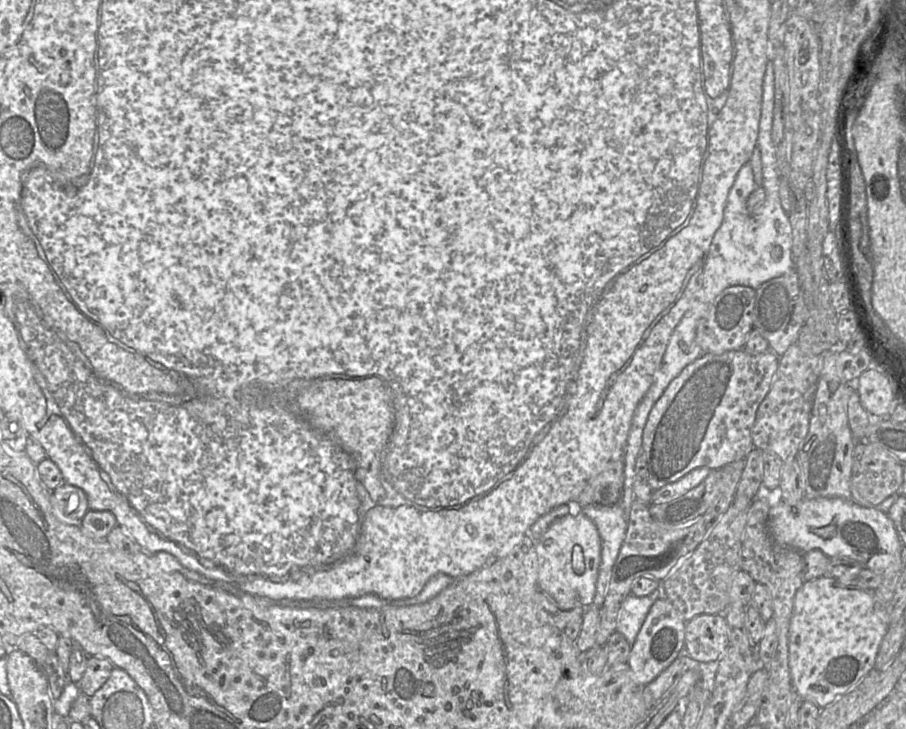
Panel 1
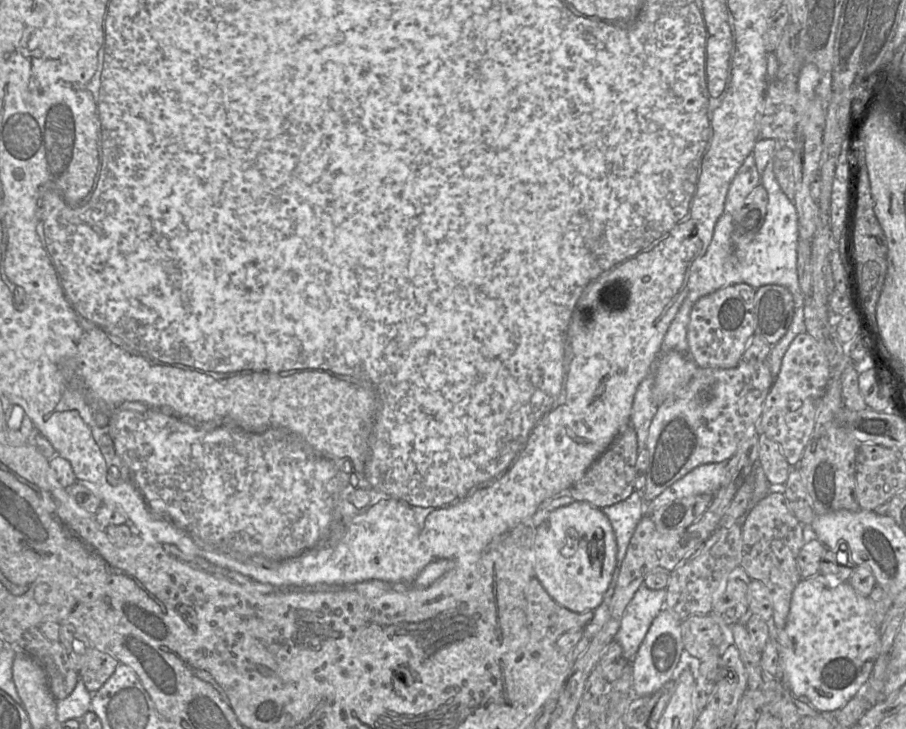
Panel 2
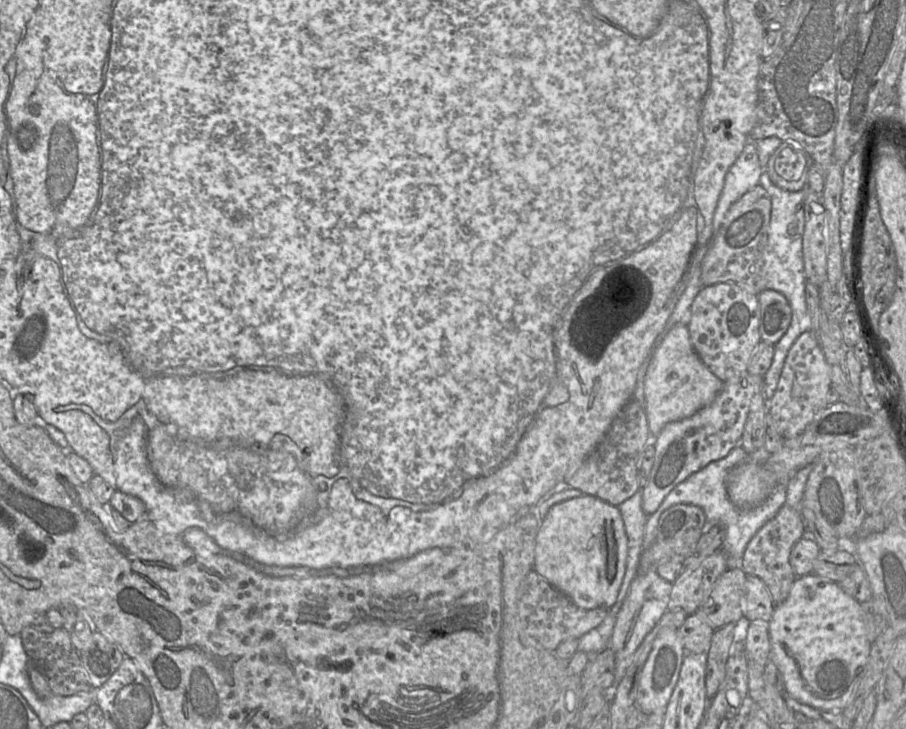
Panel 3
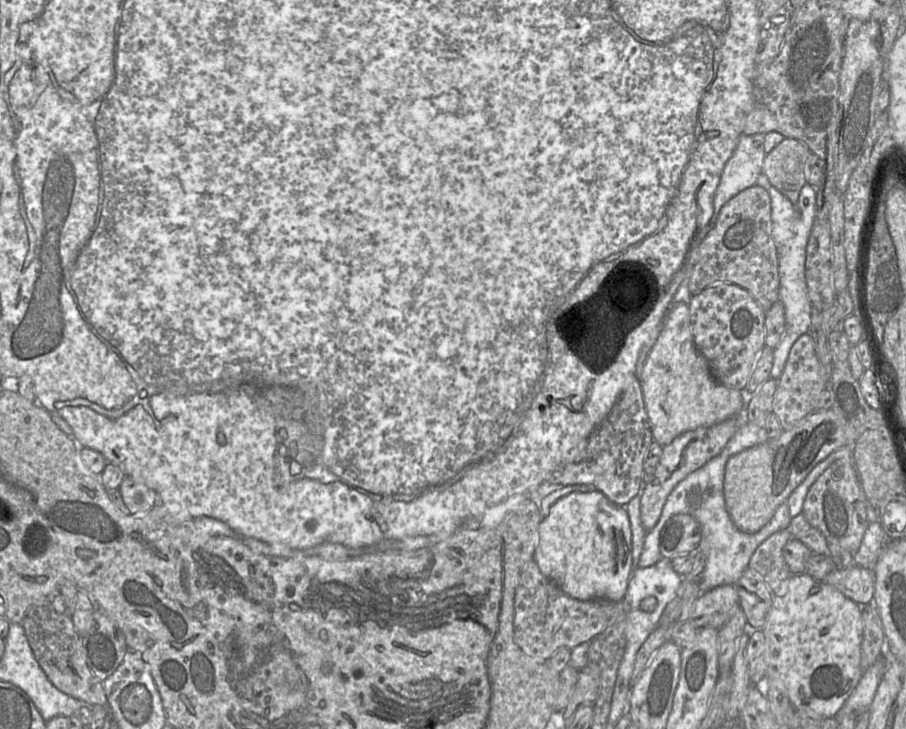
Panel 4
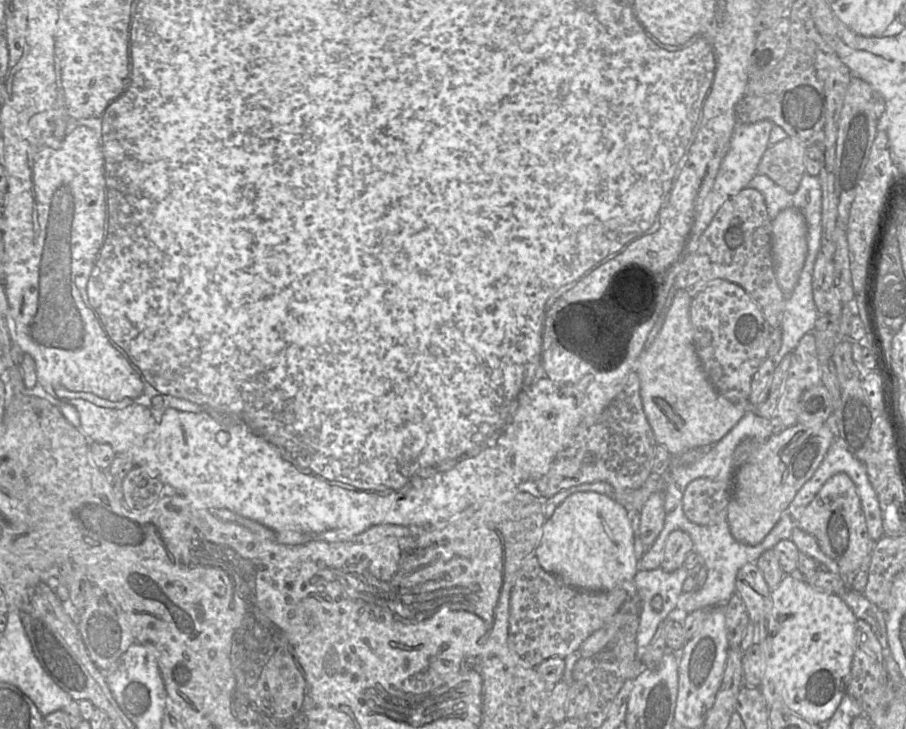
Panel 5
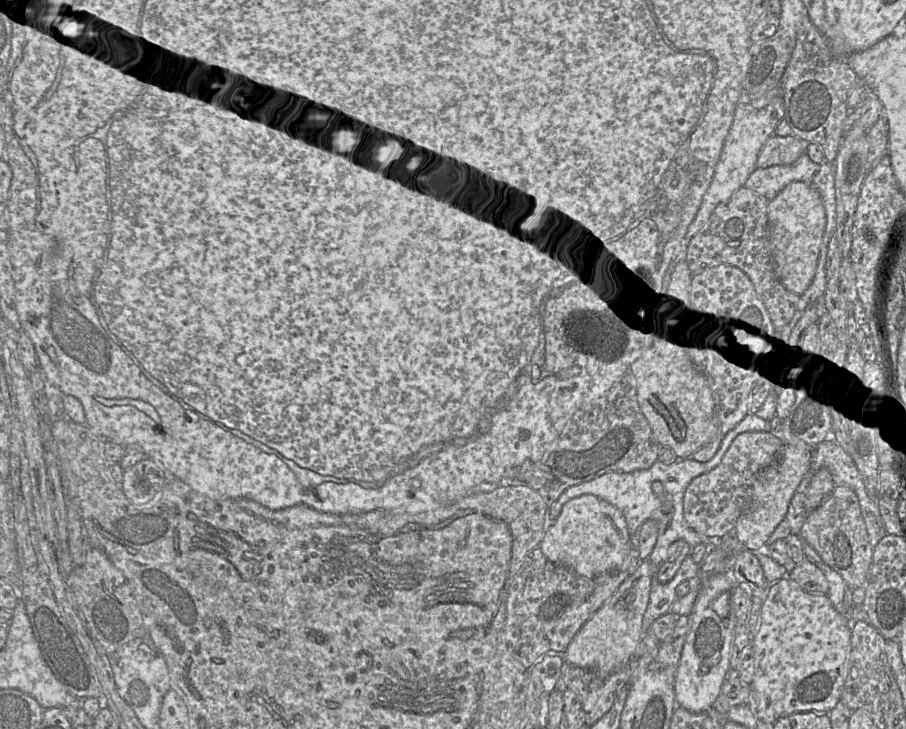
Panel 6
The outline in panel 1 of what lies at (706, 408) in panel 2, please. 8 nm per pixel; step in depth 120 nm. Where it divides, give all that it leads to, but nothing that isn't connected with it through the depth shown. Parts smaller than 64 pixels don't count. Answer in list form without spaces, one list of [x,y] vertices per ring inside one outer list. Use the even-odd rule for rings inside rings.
[[[743,349],[720,355],[704,354],[687,365],[655,403],[643,430],[642,453],[646,456],[647,483],[652,490],[674,483],[696,468],[721,469],[746,458],[754,449],[751,431],[757,409],[770,390],[778,365],[779,357],[771,350],[750,355]]]

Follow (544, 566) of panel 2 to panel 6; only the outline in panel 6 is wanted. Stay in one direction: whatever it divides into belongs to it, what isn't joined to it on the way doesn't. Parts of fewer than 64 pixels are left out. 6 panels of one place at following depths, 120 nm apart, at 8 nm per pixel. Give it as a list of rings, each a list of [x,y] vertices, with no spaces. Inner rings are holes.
[[[581,495],[566,502],[556,522],[545,531],[538,548],[554,564],[594,578],[625,567],[633,555],[630,532],[622,512],[594,495]]]

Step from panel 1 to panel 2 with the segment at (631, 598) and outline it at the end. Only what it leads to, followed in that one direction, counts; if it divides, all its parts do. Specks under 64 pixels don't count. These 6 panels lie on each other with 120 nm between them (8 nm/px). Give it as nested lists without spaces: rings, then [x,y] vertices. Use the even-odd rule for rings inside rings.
[[[642,583],[627,605],[620,622],[619,630],[615,636],[615,640],[621,645],[624,657],[628,661],[631,661],[637,653],[654,618],[665,608],[665,598],[665,589],[651,590]]]

